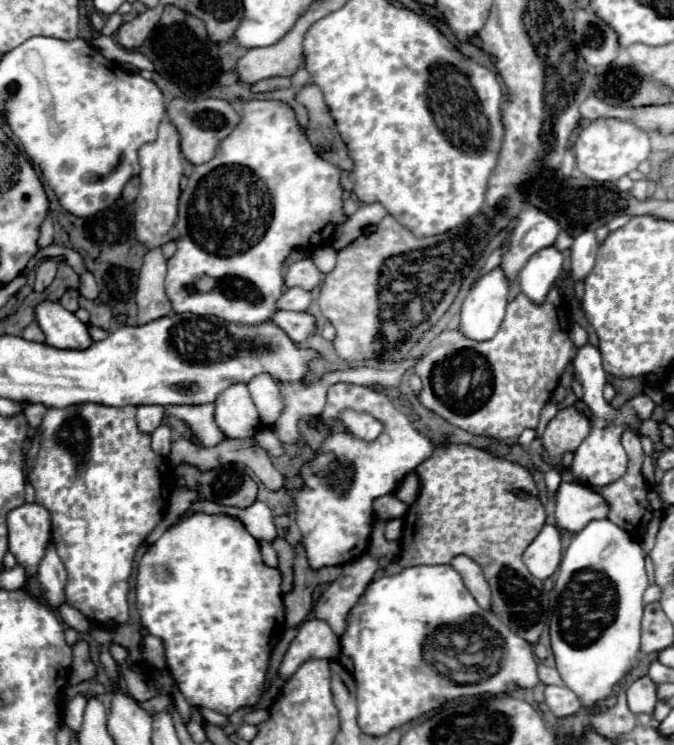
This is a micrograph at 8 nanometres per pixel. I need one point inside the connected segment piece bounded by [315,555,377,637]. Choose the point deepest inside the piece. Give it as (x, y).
(333, 606)

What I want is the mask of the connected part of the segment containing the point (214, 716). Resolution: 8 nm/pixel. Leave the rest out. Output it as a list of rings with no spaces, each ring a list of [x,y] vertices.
[[[199,707],[199,711],[203,713],[203,717],[205,717],[207,723],[213,723],[213,725],[219,725],[219,727],[227,725],[227,717],[225,715],[221,715],[217,711],[211,711],[211,709],[205,709],[205,707]]]

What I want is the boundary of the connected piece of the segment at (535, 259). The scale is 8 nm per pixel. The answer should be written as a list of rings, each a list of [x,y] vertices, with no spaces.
[[[557,247],[541,249],[541,253],[535,253],[519,273],[521,291],[535,303],[545,301],[551,285],[561,275],[561,265],[563,255]]]

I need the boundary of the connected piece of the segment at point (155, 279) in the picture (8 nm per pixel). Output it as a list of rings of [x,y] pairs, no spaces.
[[[151,249],[145,255],[139,285],[137,285],[137,325],[145,325],[159,317],[171,313],[171,303],[165,295],[165,273],[167,261],[161,255],[161,249]]]

